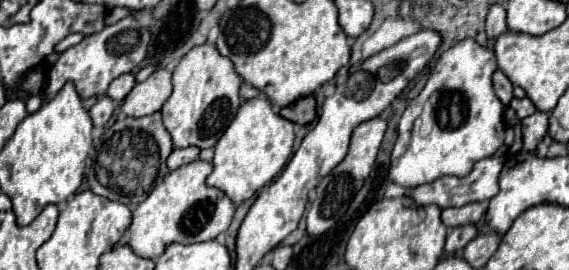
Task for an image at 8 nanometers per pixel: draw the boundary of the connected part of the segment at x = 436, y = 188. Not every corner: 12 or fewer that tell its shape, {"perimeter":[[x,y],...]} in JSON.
{"perimeter":[[503,159],[477,161],[469,175],[415,187],[417,205],[441,209],[499,193]]}

